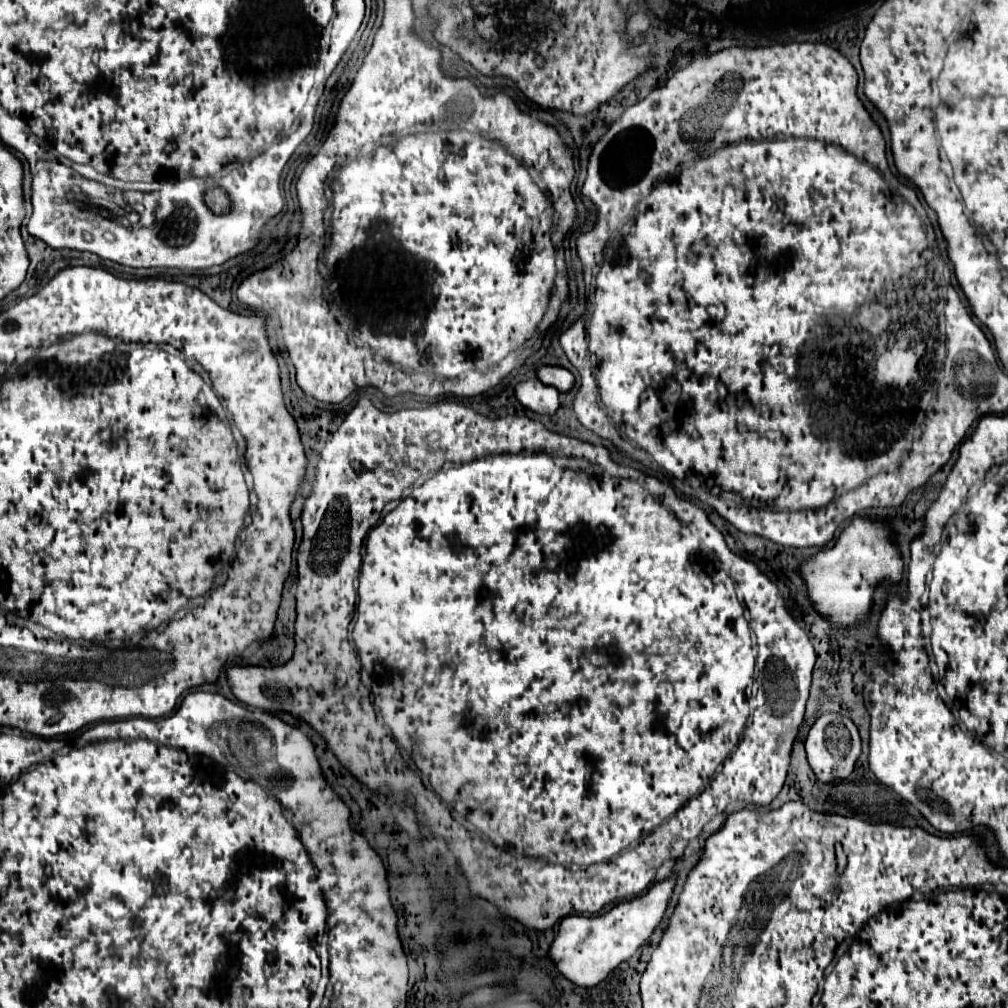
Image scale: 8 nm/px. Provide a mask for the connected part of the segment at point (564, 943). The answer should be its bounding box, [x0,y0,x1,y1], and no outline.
[549,878,675,988]

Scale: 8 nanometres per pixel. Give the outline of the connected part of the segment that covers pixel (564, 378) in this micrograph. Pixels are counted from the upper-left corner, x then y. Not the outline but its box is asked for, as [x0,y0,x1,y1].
[537,366,575,392]

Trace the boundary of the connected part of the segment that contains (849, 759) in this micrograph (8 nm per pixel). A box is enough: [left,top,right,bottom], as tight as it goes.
[805,712,861,782]

